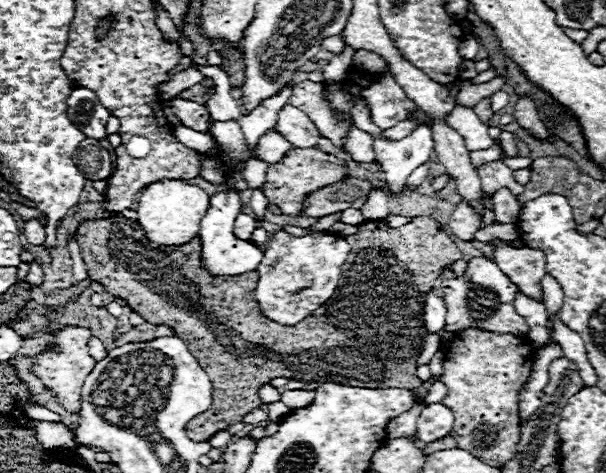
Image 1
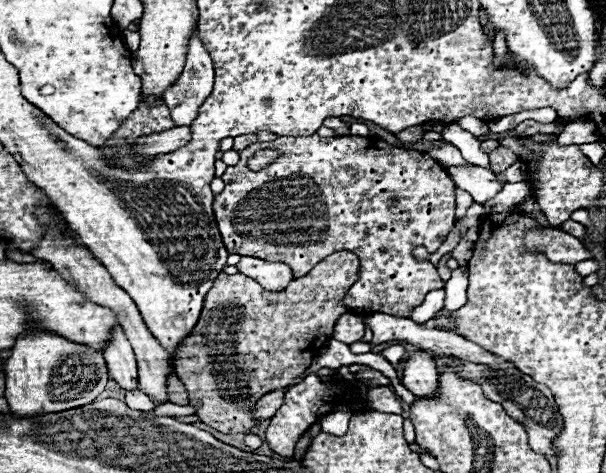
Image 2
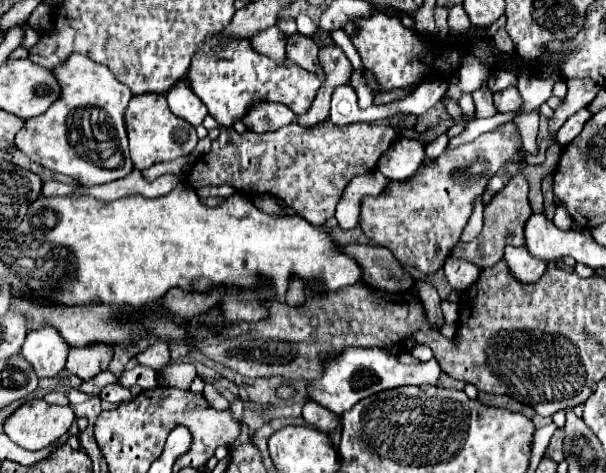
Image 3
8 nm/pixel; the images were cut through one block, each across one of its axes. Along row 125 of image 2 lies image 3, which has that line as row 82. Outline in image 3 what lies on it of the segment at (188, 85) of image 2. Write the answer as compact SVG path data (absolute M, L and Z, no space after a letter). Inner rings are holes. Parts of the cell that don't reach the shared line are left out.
M178 80L178 82L166 92L166 98L168 98L170 110L172 110L176 116L188 120L192 126L202 124L204 116L208 114L206 104L200 102L200 98L192 92L188 80Z

